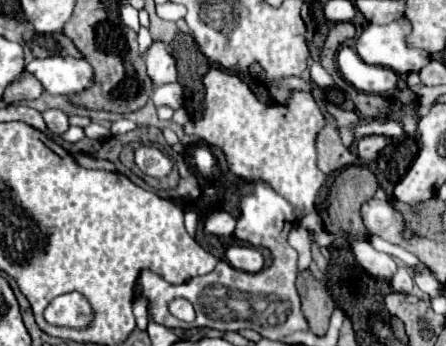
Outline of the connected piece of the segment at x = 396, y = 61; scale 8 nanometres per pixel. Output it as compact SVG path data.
M400 17L386 25L370 23L356 41L356 51L370 65L388 67L398 75L418 73L428 65L430 55L420 49L408 49L404 37L410 33L410 21Z

